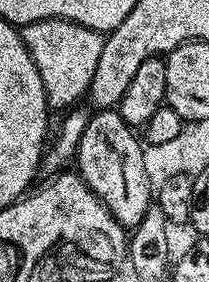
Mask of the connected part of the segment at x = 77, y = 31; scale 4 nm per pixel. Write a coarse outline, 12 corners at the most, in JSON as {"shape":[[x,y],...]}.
{"shape":[[41,20],[21,34],[51,109],[89,93],[103,33]]}

